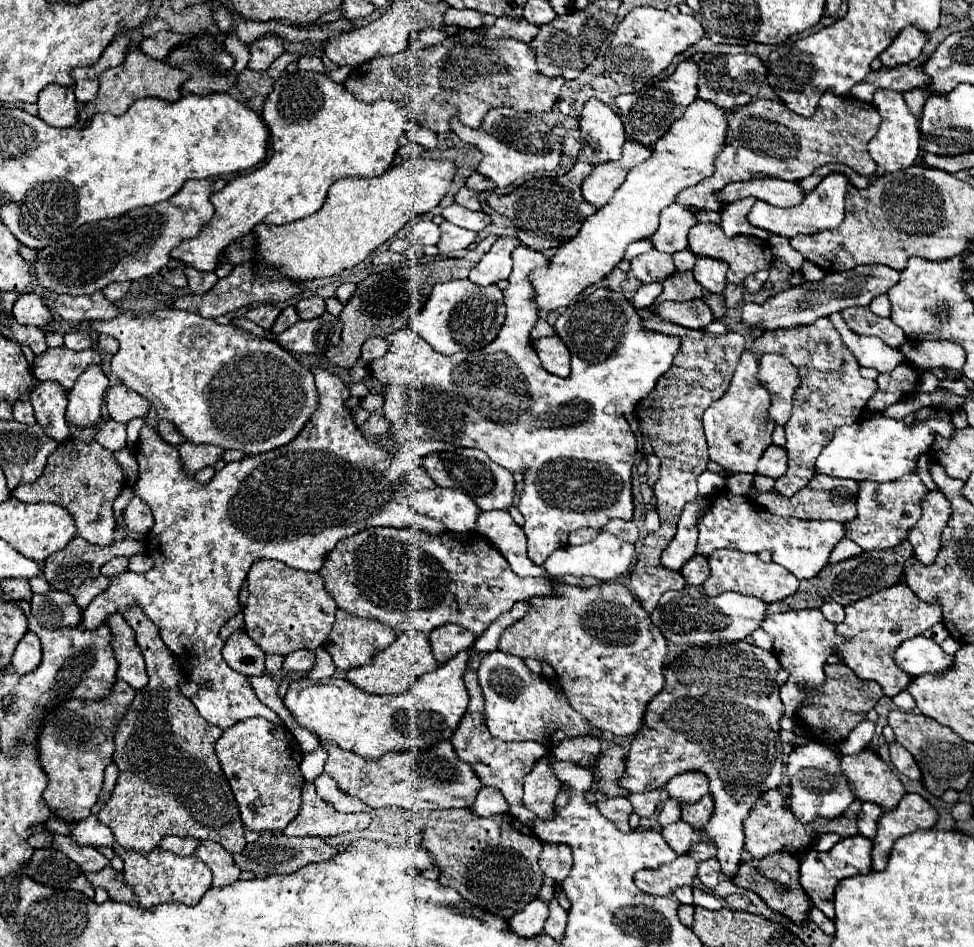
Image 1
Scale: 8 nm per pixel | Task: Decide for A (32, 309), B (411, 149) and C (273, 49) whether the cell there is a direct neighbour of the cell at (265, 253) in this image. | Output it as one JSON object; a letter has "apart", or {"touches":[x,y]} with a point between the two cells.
{"A":"apart","B":{"touches":[414,158]},"C":"apart"}

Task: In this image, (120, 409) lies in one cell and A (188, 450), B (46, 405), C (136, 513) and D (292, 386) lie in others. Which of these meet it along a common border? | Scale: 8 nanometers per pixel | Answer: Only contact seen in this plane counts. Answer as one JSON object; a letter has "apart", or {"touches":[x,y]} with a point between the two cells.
{"A":"apart","B":"apart","C":"apart","D":{"touches":[137,392]}}

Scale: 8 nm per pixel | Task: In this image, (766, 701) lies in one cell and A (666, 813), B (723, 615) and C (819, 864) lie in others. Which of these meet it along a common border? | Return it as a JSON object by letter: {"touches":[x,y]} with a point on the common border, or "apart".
{"A":{"touches":[672,823]},"B":{"touches":[717,643]},"C":"apart"}

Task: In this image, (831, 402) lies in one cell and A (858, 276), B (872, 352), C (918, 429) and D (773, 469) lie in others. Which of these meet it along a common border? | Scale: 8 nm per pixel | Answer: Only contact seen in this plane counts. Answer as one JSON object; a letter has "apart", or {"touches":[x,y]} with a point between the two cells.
{"A":{"touches":[795,325]},"B":{"touches":[843,341]},"C":{"touches":[832,438]},"D":{"touches":[787,465]}}

